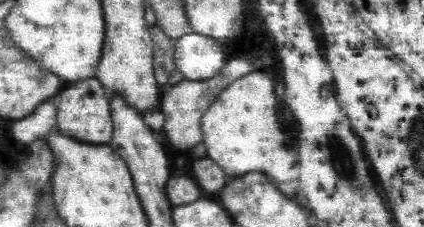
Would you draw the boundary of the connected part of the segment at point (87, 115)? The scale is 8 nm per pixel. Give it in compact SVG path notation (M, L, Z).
M94 76L80 82L72 83L70 88L64 88L56 95L58 114L56 128L66 136L88 144L106 145L111 142L113 122L111 119L111 104L109 94L104 91L102 83Z

